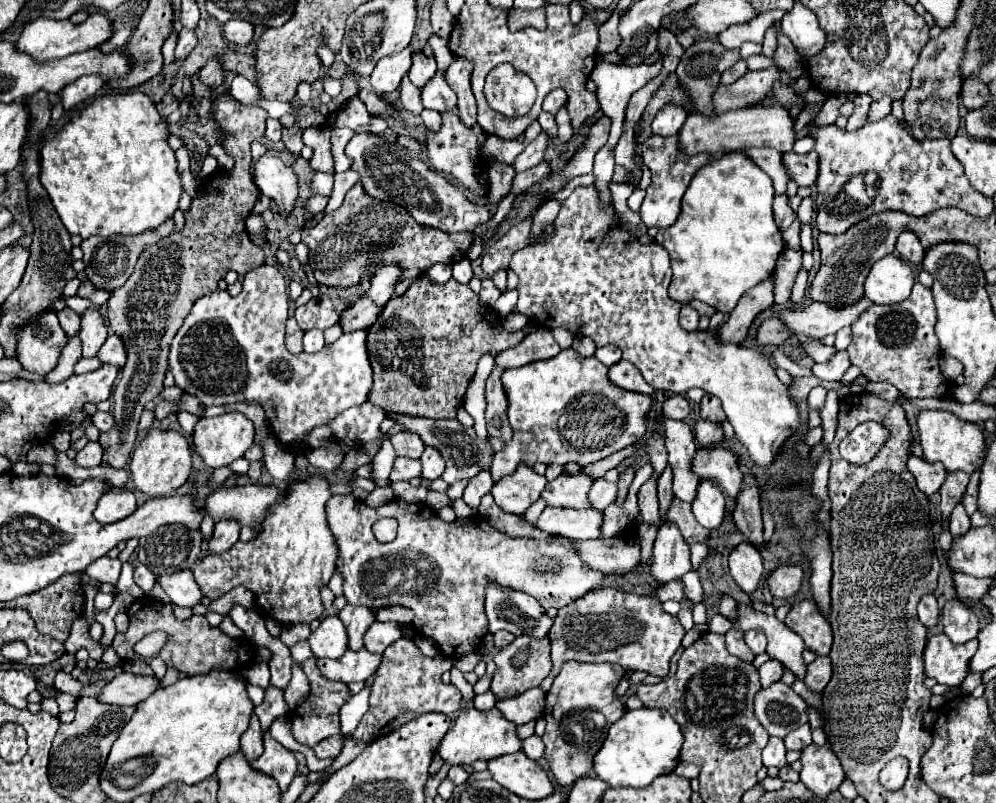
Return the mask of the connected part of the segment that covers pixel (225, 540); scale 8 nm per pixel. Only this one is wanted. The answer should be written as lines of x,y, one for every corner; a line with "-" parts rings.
220,520
214,528
212,538
208,540
208,554
222,554
238,540
240,526
234,520

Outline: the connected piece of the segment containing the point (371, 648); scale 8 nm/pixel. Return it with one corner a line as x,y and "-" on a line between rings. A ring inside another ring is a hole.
374,622
368,628
366,636
364,636
364,648
368,652
382,654
392,642
396,642
400,638
402,638
400,624
394,624
394,622

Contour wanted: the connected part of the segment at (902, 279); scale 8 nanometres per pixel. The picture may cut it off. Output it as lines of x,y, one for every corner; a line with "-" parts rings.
888,254
872,266
864,282
864,296
874,304
896,304
910,296
912,284
914,276
910,266
902,258

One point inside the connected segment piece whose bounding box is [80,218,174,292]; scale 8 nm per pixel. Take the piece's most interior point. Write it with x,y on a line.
109,261

